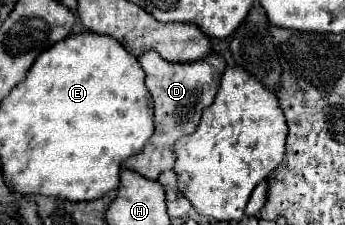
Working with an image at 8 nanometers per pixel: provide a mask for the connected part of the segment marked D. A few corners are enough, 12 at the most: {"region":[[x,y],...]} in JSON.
{"region":[[139,58],[155,134],[125,168],[157,180],[213,104],[225,60]]}

